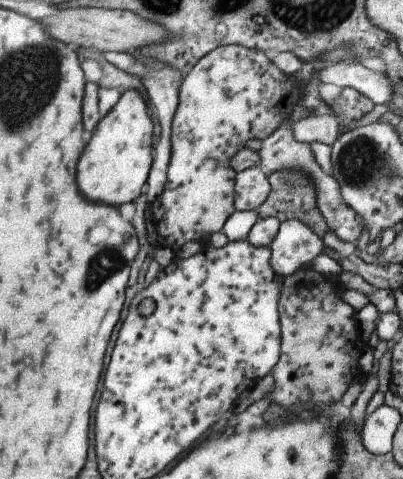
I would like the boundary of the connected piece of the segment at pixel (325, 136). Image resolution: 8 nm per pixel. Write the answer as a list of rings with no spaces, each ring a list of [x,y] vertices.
[[[317,112],[317,114],[292,123],[287,117],[281,123],[287,123],[292,130],[293,138],[300,143],[323,143],[331,146],[337,138],[338,120],[333,113]]]

